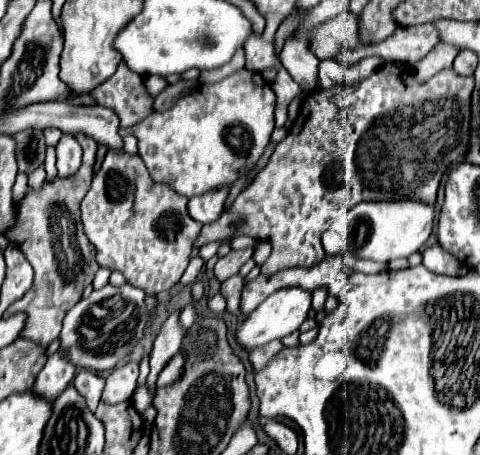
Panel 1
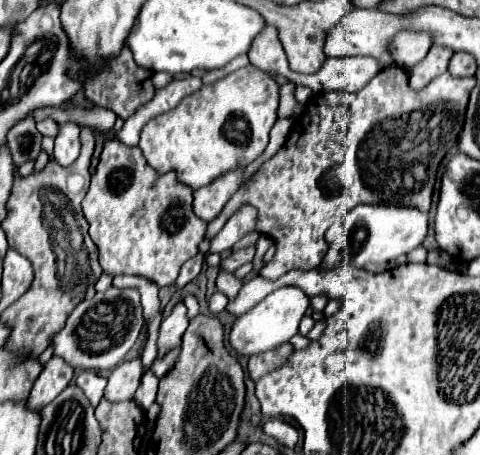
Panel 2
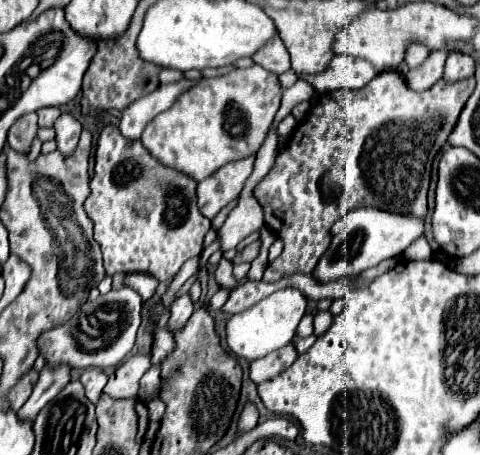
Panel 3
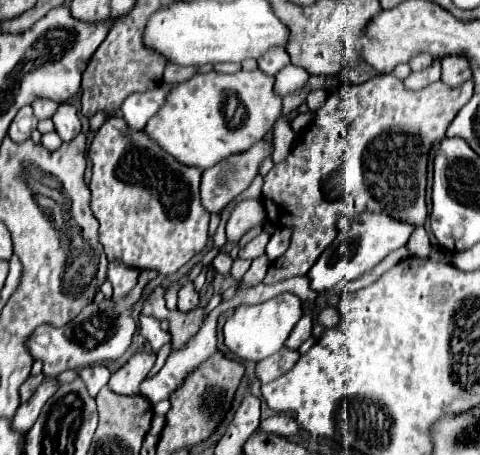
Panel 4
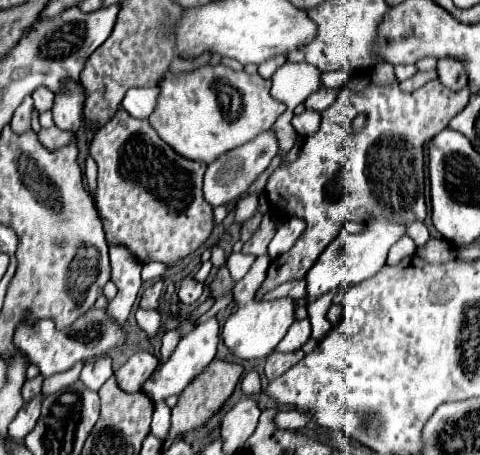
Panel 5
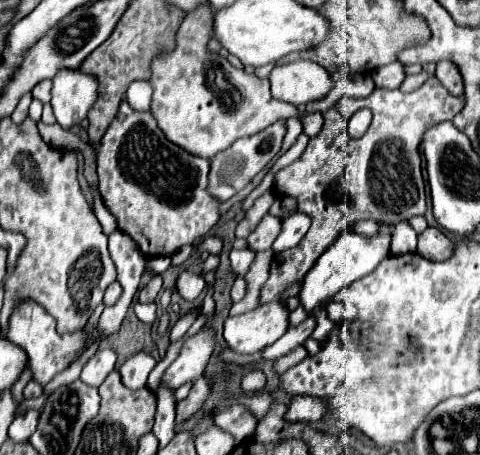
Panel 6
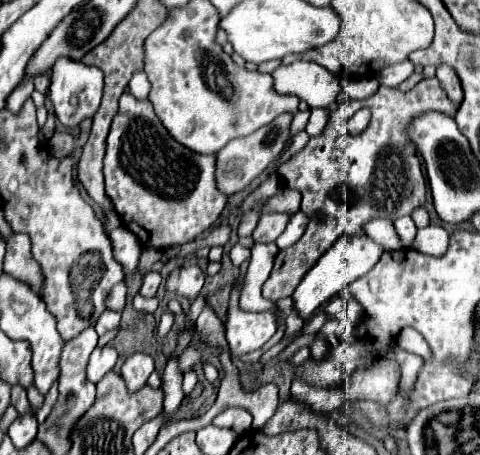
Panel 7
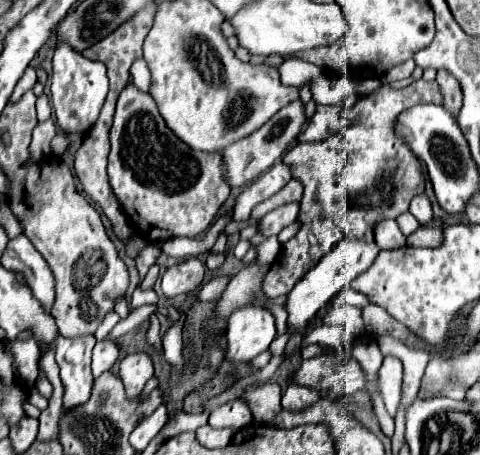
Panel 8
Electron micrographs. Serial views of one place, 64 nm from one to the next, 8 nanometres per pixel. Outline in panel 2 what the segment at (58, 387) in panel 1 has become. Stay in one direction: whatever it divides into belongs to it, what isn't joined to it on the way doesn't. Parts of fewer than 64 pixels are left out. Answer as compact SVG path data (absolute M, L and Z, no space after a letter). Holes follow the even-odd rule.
M52 356L48 364L42 368L38 380L34 382L34 388L28 398L30 408L40 410L46 404L50 404L70 384L72 376L74 376L74 368L68 366L62 358Z

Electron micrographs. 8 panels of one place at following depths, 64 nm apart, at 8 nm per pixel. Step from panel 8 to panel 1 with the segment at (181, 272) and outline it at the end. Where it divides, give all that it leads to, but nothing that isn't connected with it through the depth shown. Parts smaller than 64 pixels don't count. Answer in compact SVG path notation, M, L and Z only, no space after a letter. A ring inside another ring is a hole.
M178 312L170 314L170 318L164 322L158 338L154 340L154 348L150 352L150 374L148 374L148 390L154 396L156 394L156 378L160 370L168 364L168 360L180 350L180 340L184 336L184 328L178 324Z

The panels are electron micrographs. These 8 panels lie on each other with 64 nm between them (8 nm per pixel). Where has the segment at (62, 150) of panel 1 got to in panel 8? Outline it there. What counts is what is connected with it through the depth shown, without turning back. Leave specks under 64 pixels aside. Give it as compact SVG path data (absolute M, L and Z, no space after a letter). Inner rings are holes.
M60 44L52 58L54 72L50 78L50 100L56 112L56 122L66 134L84 134L96 122L104 98L108 94L108 76L106 68L100 62L88 60L76 50L70 50L68 44Z

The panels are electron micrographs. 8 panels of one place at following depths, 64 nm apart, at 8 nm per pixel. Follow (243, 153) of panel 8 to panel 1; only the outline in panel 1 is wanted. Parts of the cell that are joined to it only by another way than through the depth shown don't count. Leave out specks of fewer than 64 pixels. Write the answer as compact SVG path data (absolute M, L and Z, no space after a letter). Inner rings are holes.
M224 188L220 192L206 192L204 196L194 196L188 202L188 214L200 224L210 224L220 218L226 196L228 192L224 192Z

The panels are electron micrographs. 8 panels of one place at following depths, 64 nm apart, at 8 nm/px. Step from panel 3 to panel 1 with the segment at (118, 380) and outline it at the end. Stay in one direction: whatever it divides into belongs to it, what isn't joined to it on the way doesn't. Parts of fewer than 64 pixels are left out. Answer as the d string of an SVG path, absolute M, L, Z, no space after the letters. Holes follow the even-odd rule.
M128 362L120 368L114 368L110 376L106 378L102 402L106 404L120 404L130 400L134 388L136 388L136 378L138 378L138 364Z

